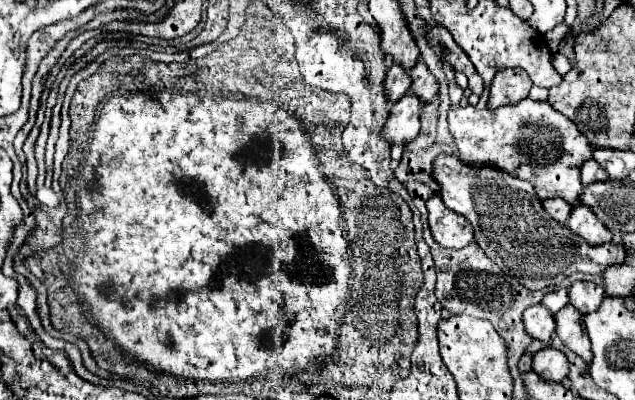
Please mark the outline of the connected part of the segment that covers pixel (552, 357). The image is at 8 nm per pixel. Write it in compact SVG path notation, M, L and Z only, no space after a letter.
M548 346L532 354L532 370L548 382L562 382L568 376L568 360L564 352Z

